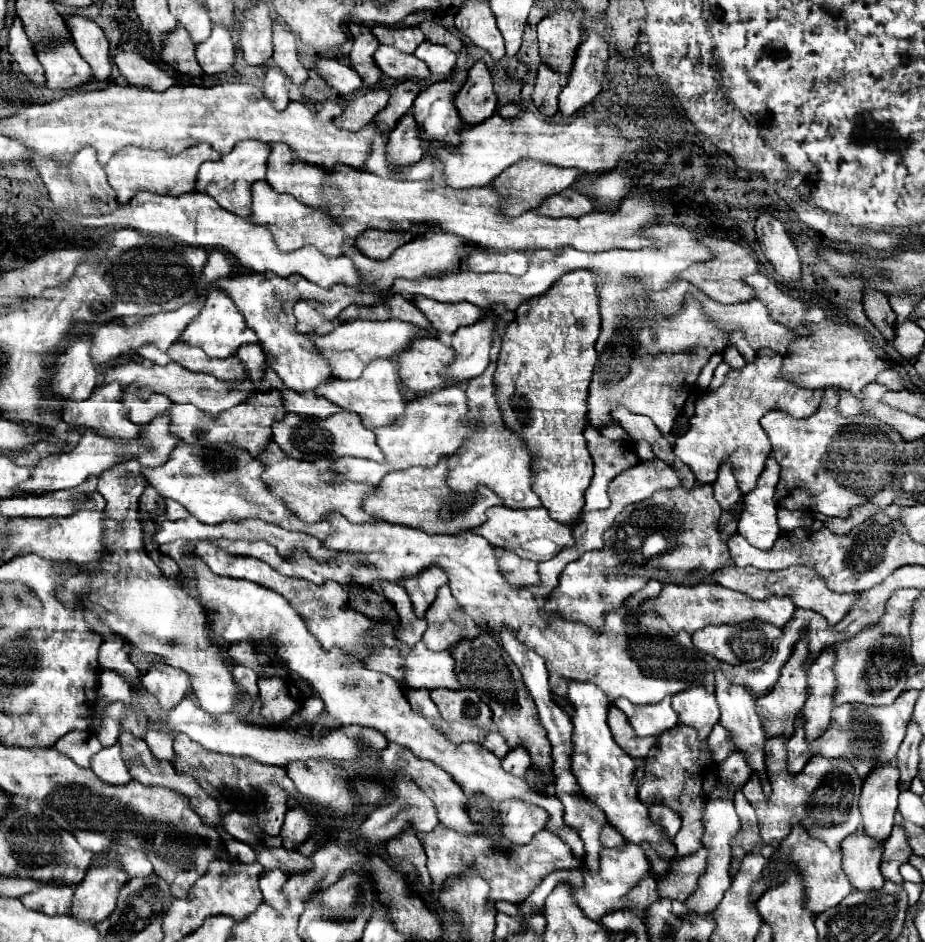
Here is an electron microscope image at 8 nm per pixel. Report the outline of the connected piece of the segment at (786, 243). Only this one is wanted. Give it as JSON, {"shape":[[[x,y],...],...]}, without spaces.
{"shape":[[[763,212],[755,222],[755,232],[767,260],[775,266],[779,276],[797,282],[801,276],[801,262],[783,224],[769,212]]]}

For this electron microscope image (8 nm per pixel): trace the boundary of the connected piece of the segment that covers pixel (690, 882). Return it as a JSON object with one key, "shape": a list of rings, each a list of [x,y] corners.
{"shape":[[[701,848],[695,854],[689,854],[685,858],[675,858],[671,862],[671,872],[657,882],[657,892],[663,898],[673,900],[687,900],[693,890],[697,888],[699,876],[705,874],[707,866],[707,850]]]}

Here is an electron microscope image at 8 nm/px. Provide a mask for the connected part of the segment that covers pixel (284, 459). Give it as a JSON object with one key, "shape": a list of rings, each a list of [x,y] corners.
{"shape":[[[273,442],[269,450],[265,450],[263,456],[257,456],[257,460],[265,462],[265,482],[273,486],[273,492],[285,500],[285,504],[305,522],[323,522],[327,516],[341,514],[353,524],[371,524],[371,522],[385,522],[385,518],[373,516],[363,510],[363,502],[367,496],[375,494],[377,488],[367,482],[353,482],[353,480],[335,480],[325,482],[319,476],[323,476],[329,470],[329,458],[321,458],[321,462],[301,462],[295,458],[285,456],[285,452]]]}

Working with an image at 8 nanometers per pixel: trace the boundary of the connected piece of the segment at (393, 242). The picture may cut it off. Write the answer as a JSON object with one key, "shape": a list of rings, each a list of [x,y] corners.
{"shape":[[[367,230],[355,238],[355,246],[373,260],[387,260],[401,244],[405,244],[405,240],[401,240],[401,232],[391,230]]]}

